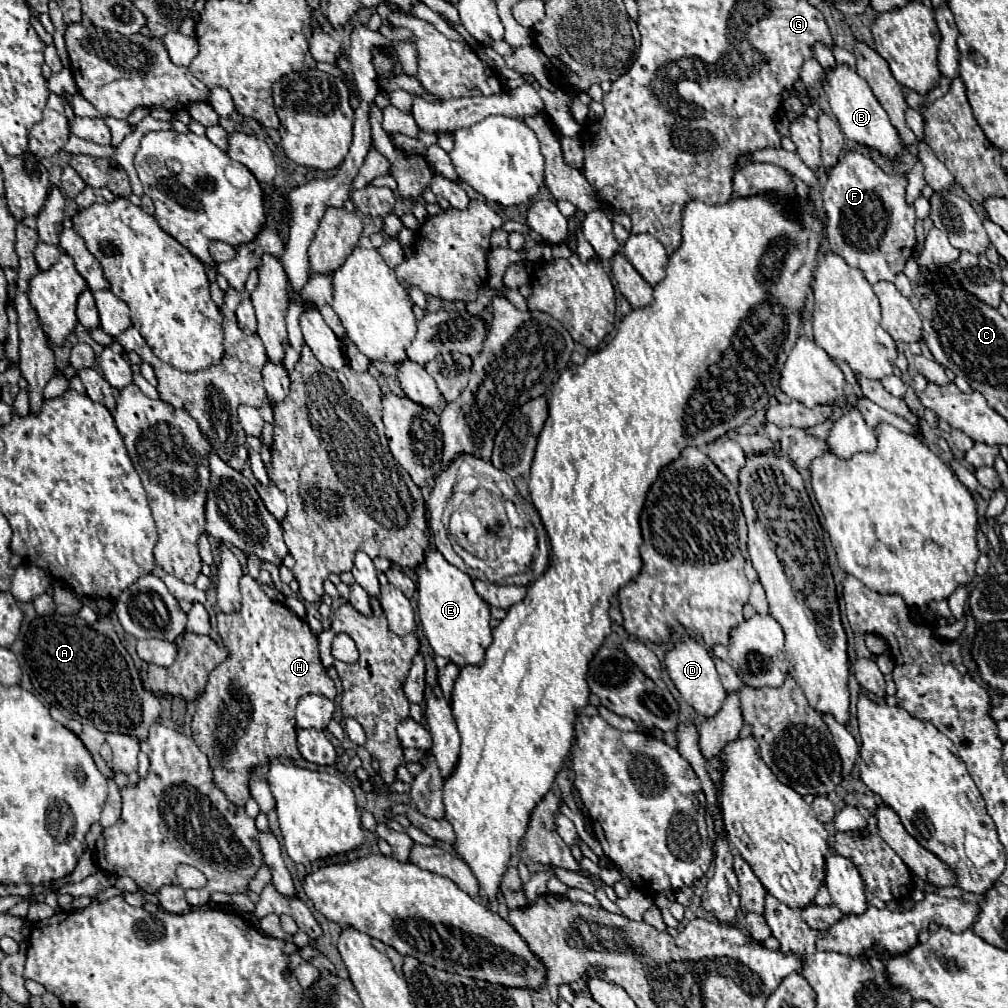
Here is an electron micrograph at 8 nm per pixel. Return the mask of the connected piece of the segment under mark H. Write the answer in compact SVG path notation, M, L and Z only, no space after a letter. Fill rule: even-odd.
M245 573L239 581L241 587L241 609L237 613L217 613L217 631L223 645L229 649L229 657L209 673L205 693L197 699L197 713L193 715L191 731L193 741L203 753L207 753L213 767L215 785L225 791L225 795L235 805L245 805L249 799L249 771L257 765L265 765L275 755L297 755L297 733L295 733L295 705L299 697L315 693L327 699L335 699L335 683L321 665L319 643L311 633L309 625L289 611L281 601L269 599L259 581Z

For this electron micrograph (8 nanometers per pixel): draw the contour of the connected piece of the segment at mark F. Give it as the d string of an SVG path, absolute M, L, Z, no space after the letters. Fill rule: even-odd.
M849 149L831 169L823 189L829 249L851 267L859 267L869 283L895 281L915 249L915 207L905 201L907 177L885 173L869 155Z

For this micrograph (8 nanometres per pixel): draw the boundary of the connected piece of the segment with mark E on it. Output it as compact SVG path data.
M435 549L429 551L425 561L417 565L415 575L419 591L419 619L435 655L447 657L459 667L481 663L485 649L491 643L489 605L477 595L471 577L447 563Z

